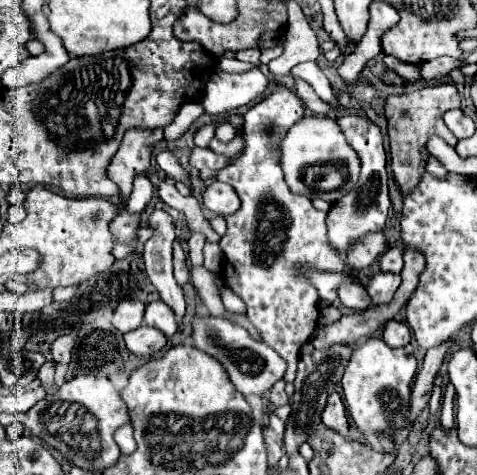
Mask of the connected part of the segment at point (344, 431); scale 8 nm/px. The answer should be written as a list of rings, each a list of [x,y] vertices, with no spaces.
[[[332,393],[328,397],[328,403],[326,403],[326,409],[322,413],[322,423],[324,427],[328,429],[334,429],[336,433],[340,433],[342,437],[348,437],[348,431],[350,431],[350,423],[348,423],[348,415],[346,415],[346,407],[340,399],[338,393]]]

